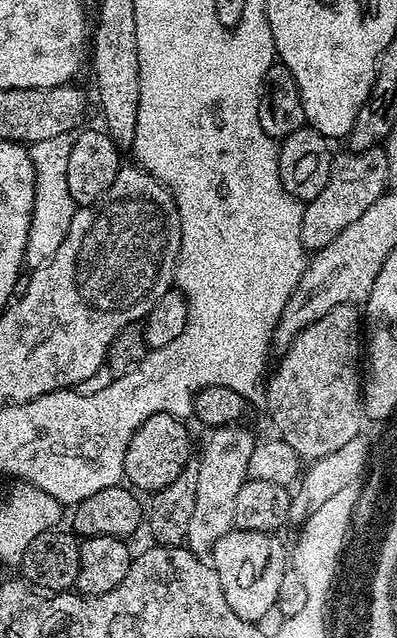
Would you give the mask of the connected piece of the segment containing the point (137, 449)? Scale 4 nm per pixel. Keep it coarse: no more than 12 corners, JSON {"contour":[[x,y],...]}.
{"contour":[[154,413],[130,437],[124,479],[166,489],[189,466],[183,418]]}

